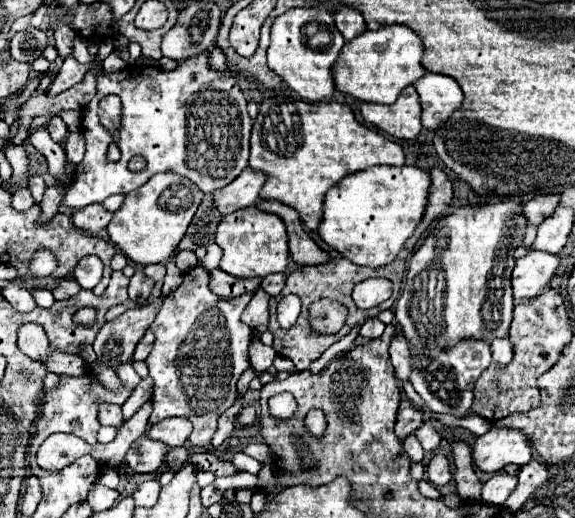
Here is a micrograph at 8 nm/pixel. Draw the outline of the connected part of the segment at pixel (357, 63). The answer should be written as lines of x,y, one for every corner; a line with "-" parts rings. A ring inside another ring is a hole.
394,24
382,26
380,30
366,30
352,42
346,42
338,60
334,62
334,82
340,92
346,92
364,102
394,104
402,88
416,84
424,76
422,68
424,44
416,32
408,26

